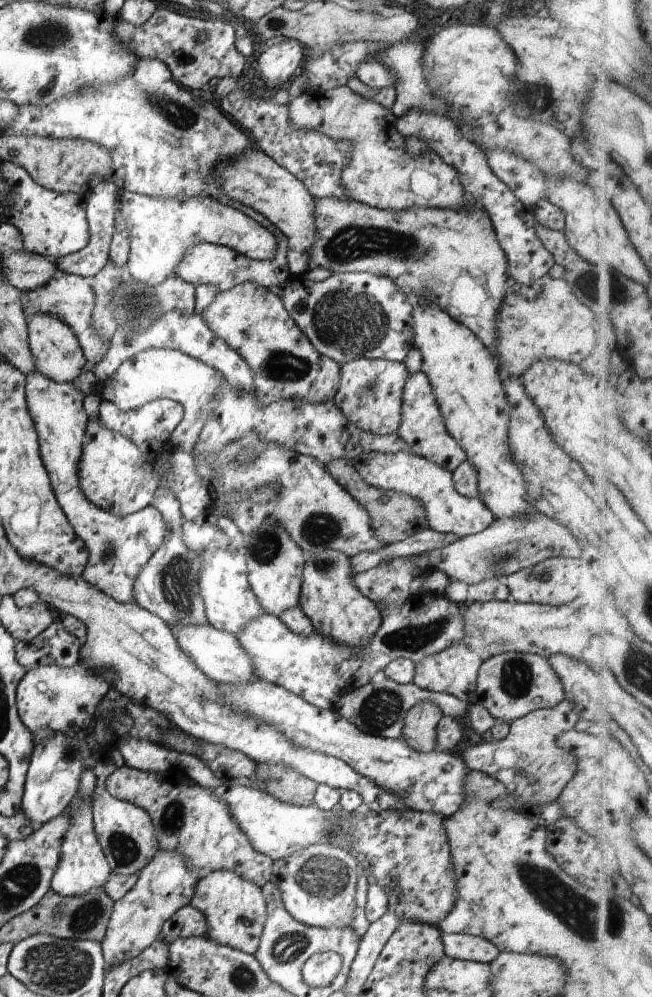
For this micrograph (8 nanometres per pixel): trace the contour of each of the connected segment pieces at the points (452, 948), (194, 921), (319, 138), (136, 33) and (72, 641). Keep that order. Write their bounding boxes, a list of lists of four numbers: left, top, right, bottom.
[[442,933,500,963],[160,904,207,941],[220,87,351,199],[113,8,248,90],[15,619,81,673]]

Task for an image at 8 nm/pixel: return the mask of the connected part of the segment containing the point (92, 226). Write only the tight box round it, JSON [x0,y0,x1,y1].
[54,181,119,277]

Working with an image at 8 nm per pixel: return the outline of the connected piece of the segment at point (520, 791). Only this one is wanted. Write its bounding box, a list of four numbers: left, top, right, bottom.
[462,699,587,807]

